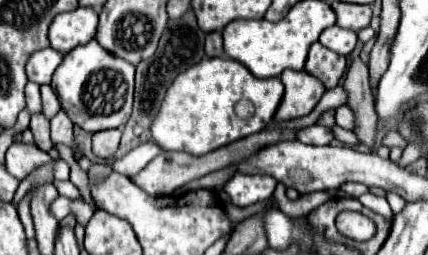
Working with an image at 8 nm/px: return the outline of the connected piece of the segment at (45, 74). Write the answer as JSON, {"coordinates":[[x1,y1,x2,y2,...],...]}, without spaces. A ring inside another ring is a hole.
{"coordinates":[[51,47,35,51,29,61,27,61,27,77,33,83,45,85,51,83,51,75,55,73,55,69,59,67,59,63,63,61,63,55]]}

